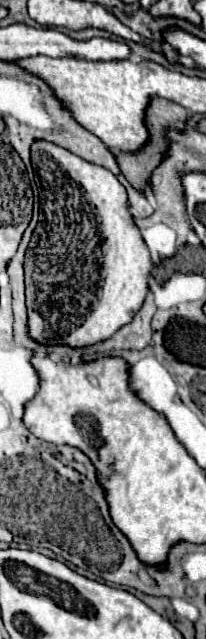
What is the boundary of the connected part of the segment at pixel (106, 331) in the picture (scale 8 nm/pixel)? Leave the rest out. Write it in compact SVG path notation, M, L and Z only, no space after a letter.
M34 140L30 148L40 214L26 250L26 306L30 336L44 344L90 346L110 338L140 310L152 272L150 252L128 212L128 198L118 178L104 166L92 164L48 140Z

